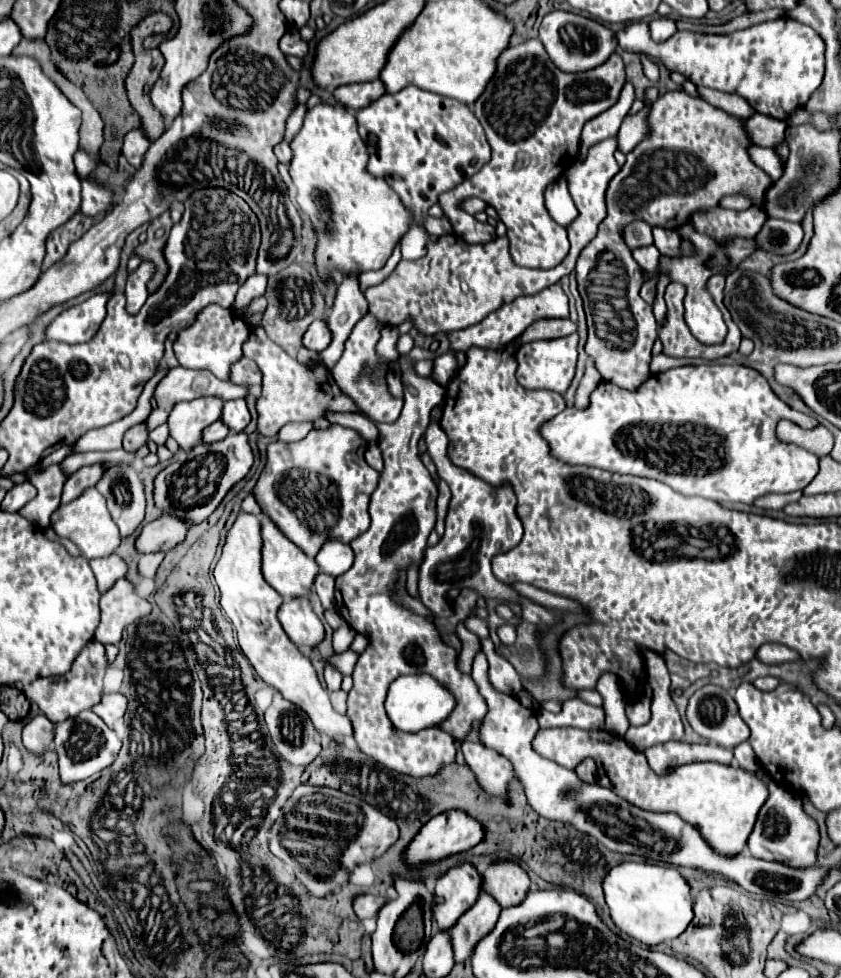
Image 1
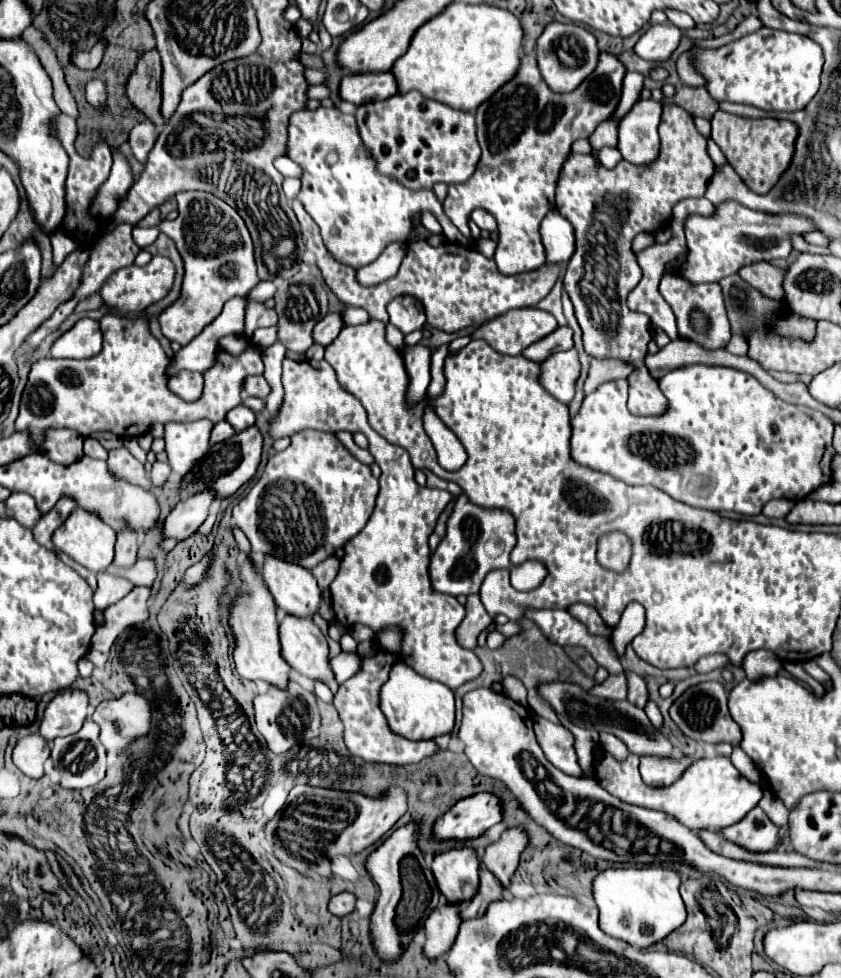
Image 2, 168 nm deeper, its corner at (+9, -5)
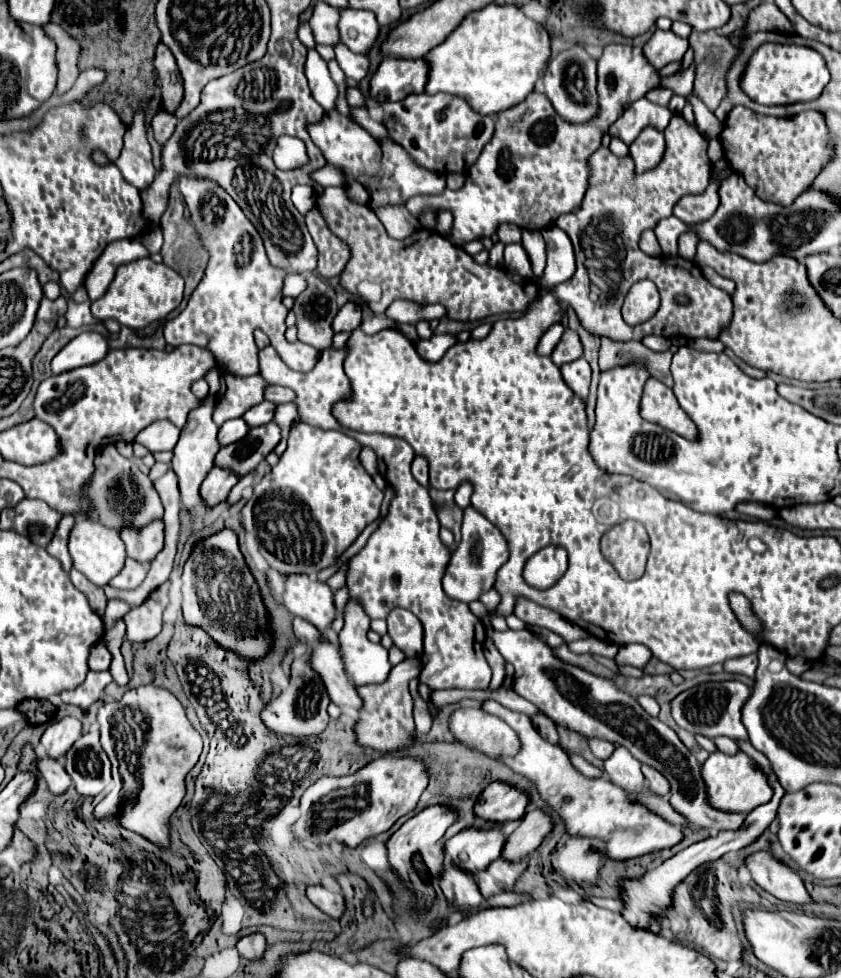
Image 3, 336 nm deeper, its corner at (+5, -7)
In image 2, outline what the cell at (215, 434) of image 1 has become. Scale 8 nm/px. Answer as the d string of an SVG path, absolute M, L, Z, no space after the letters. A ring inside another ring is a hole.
M219 422L213 426L211 430L211 444L217 444L217 442L225 442L227 438L231 438L235 434L235 430L229 426L229 422Z

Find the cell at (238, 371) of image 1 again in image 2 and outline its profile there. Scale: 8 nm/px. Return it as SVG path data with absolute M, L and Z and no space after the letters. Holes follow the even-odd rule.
M249 376L245 378L245 384L243 384L243 390L245 390L245 396L257 396L257 398L267 398L269 394L269 384L263 376Z

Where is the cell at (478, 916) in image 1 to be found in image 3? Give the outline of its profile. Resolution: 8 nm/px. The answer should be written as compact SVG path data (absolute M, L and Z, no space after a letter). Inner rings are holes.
M497 858L489 868L481 870L477 874L477 882L481 888L481 894L485 898L501 892L501 890L513 890L515 882L521 878L521 874L527 870L527 858L519 862L509 862L505 858Z

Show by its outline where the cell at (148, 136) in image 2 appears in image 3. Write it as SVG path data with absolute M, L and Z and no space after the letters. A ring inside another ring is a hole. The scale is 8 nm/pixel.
M159 110L153 120L151 120L151 126L153 126L153 132L155 132L155 138L159 144L165 144L169 140L169 136L173 134L175 126L177 126L179 118L171 112L165 112L165 110Z

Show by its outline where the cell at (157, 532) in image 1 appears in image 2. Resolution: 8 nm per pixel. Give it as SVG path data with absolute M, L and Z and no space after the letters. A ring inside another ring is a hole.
M205 490L175 504L175 508L169 512L169 516L161 524L163 536L175 538L175 540L189 538L205 522L213 500L215 500L213 490Z

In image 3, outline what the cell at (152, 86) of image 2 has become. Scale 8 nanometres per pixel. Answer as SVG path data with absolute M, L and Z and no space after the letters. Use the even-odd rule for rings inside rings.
M163 42L157 46L155 52L155 68L159 72L159 86L163 90L163 108L167 112L175 112L183 100L183 82L177 62Z

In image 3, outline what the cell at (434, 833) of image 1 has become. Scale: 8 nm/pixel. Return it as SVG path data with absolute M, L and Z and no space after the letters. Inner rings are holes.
M493 782L485 788L475 804L475 814L493 820L493 822L507 822L519 820L529 806L529 794L517 786L507 782Z

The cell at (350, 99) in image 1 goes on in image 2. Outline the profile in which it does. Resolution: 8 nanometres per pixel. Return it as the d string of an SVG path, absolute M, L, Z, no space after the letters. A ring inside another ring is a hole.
M391 72L345 76L339 86L339 98L355 106L381 98L391 98L393 94L397 94L397 84Z

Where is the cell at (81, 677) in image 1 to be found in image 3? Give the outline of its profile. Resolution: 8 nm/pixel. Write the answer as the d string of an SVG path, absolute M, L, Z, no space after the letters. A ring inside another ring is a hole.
M63 718L57 724L51 724L43 736L41 744L45 748L47 758L63 758L75 740L81 736L81 722L77 718Z

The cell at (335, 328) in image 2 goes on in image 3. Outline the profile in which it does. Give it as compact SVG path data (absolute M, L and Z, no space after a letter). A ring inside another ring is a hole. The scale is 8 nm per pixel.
M347 302L337 314L337 318L333 322L333 330L335 332L343 332L343 330L351 332L351 330L359 328L359 324L361 324L361 306L355 302Z

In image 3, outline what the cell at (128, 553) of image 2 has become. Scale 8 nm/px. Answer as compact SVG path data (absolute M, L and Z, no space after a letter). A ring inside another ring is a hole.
M127 558L125 568L121 570L121 574L115 576L109 584L117 590L133 590L145 580L145 574L147 574L147 568L143 564L137 564L135 560Z

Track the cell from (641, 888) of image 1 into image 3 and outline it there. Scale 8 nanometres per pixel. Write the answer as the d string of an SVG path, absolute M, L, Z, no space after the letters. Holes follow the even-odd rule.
M743 740L743 742L737 742L737 744L739 744L739 748L741 748L745 754L749 754L749 756L759 764L759 768L769 776L771 786L773 786L773 790L775 790L773 798L771 798L767 804L761 804L761 806L757 806L753 812L749 812L747 818L745 818L745 822L741 824L741 828L717 832L715 836L709 836L707 840L701 840L701 842L691 844L689 848L677 852L673 858L665 860L661 866L649 870L643 878L633 880L633 882L623 882L623 900L625 900L625 904L627 904L625 910L623 910L623 918L629 920L629 924L633 924L635 928L647 928L649 922L651 922L651 918L653 918L653 914L665 914L665 908L669 908L669 902L671 902L671 896L673 896L673 888L675 888L689 872L693 872L699 864L717 860L717 858L721 858L721 856L727 854L727 852L737 852L737 850L749 846L749 844L753 844L753 842L769 828L769 824L777 818L777 808L779 808L779 800L781 800L781 796L783 796L783 788L781 788L781 784L777 782L777 778L775 778L775 774L773 774L773 770L771 770L769 760L767 760L761 752L757 752L757 750L751 746L749 740Z

